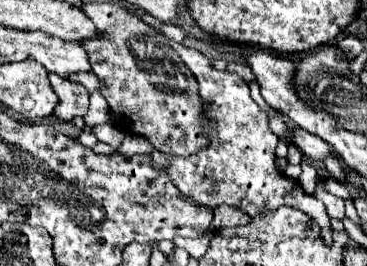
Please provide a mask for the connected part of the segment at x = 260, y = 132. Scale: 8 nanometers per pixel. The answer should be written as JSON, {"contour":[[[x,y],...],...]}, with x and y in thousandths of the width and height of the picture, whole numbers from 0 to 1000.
{"contour":[[[463,154],[463,169],[540,297],[545,365],[556,380],[572,380],[567,432],[589,447],[583,508],[599,508],[599,515],[578,530],[545,575],[518,590],[477,590],[422,564],[411,579],[414,624],[452,635],[463,673],[490,711],[496,741],[529,748],[545,771],[567,771],[567,778],[627,771],[627,778],[659,786],[681,816],[708,808],[714,793],[752,793],[768,771],[817,786],[877,861],[877,898],[888,921],[899,921],[905,846],[899,846],[899,816],[888,801],[883,763],[861,748],[856,733],[839,733],[807,680],[785,673],[747,620],[752,515],[730,470],[730,432],[681,365],[676,312],[643,274],[583,259],[572,222],[540,184],[523,184],[474,154]]]}

